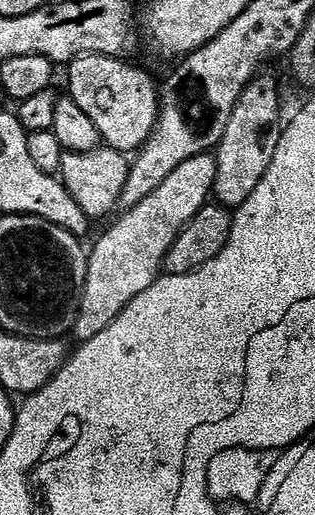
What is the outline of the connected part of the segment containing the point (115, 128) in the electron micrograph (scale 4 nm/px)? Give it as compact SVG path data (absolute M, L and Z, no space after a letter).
M79 55L67 64L67 94L98 125L101 140L116 151L136 153L150 137L159 117L158 83L120 57Z

